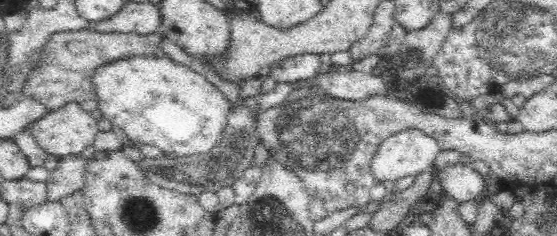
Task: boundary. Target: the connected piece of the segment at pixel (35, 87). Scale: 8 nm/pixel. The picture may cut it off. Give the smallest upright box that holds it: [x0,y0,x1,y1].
[21,30,169,112]

